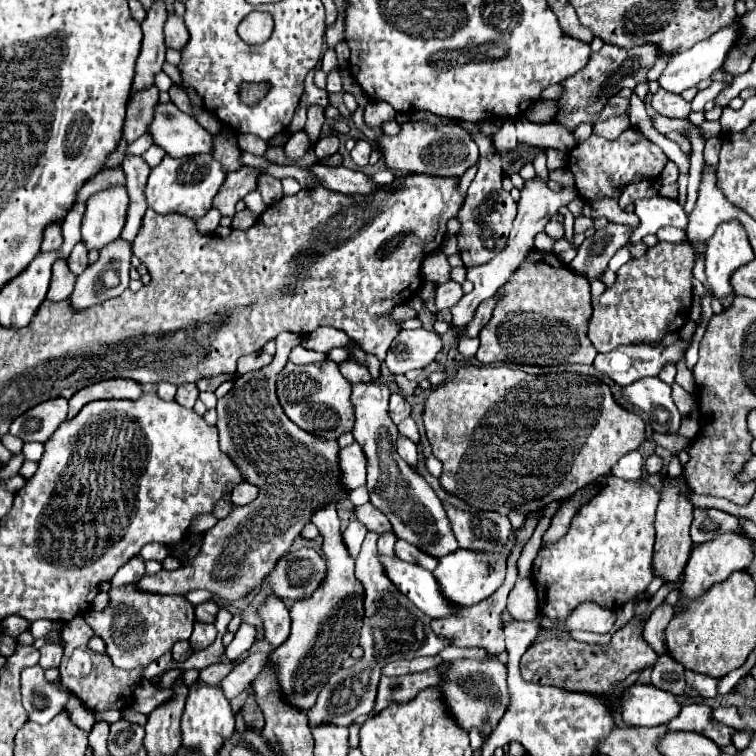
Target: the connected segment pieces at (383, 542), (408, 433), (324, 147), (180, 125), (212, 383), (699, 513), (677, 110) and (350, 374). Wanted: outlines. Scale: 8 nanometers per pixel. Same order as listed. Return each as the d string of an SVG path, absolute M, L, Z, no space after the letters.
M388 533L388 535L380 535L378 551L380 551L382 555L396 557L396 553L394 553L394 543L396 543L396 535L392 535L392 533Z
M408 417L408 419L404 419L404 421L402 421L402 435L404 435L406 439L412 439L414 443L418 443L418 441L420 441L420 433L418 433L416 421L414 421L412 417Z
M330 133L330 135L326 135L326 137L322 137L322 139L316 141L314 153L316 153L318 159L322 159L322 157L328 157L328 155L334 155L338 151L338 147L340 147L338 135L336 133Z
M160 103L156 107L154 121L148 131L152 133L154 143L160 145L172 157L190 157L190 155L212 153L212 135L192 115L180 111L174 103Z
M224 373L224 375L218 375L218 377L212 377L212 379L200 379L200 381L196 383L196 387L198 387L198 391L216 391L216 387L218 387L220 383L228 381L230 377L232 377L230 373Z
M702 507L694 509L694 521L690 527L690 537L694 547L712 541L728 531L742 531L734 515L728 515L720 509L702 509Z
M660 89L658 93L652 95L652 107L656 113L666 115L666 117L680 117L686 119L692 113L692 107L688 101L684 101L680 95L668 93L664 89Z
M352 357L340 363L340 373L352 383L368 383L368 381L372 381L368 367L359 365Z

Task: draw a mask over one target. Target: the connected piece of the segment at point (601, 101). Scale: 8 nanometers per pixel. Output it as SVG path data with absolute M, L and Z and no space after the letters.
M604 45L598 53L590 55L588 65L584 67L584 71L578 71L576 75L572 75L570 79L566 79L562 83L564 87L564 95L560 97L560 113L558 113L558 121L566 125L566 129L574 131L576 125L580 123L592 123L592 119L596 117L596 113L590 113L586 117L586 121L580 121L580 107L598 107L598 111L606 105L606 101L616 95L620 89L630 87L634 89L638 83L648 83L646 73L652 69L654 61L660 55L656 55L656 47L632 47L632 49L622 49L616 45Z

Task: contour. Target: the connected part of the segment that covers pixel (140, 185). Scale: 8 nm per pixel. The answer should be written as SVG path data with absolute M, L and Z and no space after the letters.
M128 155L122 163L122 171L126 173L126 187L128 187L128 195L130 195L130 209L128 209L128 219L122 230L122 239L126 241L134 241L144 211L146 211L146 203L144 203L144 185L146 179L150 175L150 167L148 163L144 163L144 157L134 157Z

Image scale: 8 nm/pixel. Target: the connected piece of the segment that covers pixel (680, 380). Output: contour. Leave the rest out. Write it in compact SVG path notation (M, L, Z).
M680 359L680 363L676 365L678 367L678 375L676 375L676 383L682 385L688 393L694 391L694 379L692 379L692 371L686 367L686 359Z

